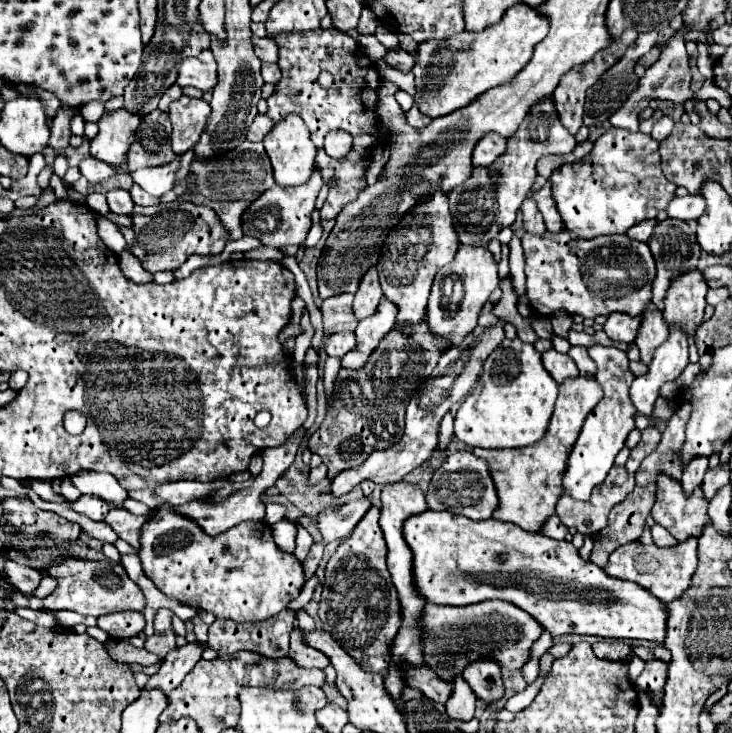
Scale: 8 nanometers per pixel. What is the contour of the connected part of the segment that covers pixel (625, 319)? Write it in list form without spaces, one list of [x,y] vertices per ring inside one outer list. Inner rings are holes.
[[[610,314],[606,324],[604,324],[604,332],[608,334],[610,340],[614,342],[634,342],[638,330],[642,324],[642,314],[636,318],[630,318],[628,314]]]

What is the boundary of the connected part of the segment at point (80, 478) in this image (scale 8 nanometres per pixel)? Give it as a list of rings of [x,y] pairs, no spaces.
[[[80,472],[80,474],[74,474],[70,480],[82,494],[94,494],[118,506],[128,498],[128,492],[120,486],[120,482],[112,474],[106,474],[106,472],[104,474]]]

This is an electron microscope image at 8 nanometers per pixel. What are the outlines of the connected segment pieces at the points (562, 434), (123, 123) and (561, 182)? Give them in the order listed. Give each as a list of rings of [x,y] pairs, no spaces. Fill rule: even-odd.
[[[592,374],[566,378],[560,384],[556,408],[552,412],[548,430],[540,442],[526,446],[524,450],[488,450],[488,448],[472,450],[476,456],[488,460],[490,464],[490,472],[500,498],[500,506],[496,508],[494,514],[496,520],[518,524],[528,532],[538,532],[546,518],[554,514],[554,506],[560,498],[560,472],[564,472],[568,450],[572,448],[572,442],[576,442],[586,414],[598,404],[600,394],[602,388]]]
[[[126,108],[104,112],[98,126],[98,136],[90,142],[90,154],[102,162],[120,166],[126,158],[128,146],[136,140],[136,128],[140,124],[140,114],[132,114]]]
[[[602,134],[594,140],[592,152],[572,164],[562,164],[550,176],[552,198],[572,238],[594,238],[600,234],[626,234],[626,230],[642,220],[654,218],[676,196],[676,184],[668,182],[660,170],[658,142],[648,134]]]

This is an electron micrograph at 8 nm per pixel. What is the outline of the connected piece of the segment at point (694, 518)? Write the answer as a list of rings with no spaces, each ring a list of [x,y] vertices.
[[[660,472],[656,480],[656,504],[652,508],[652,518],[678,542],[684,542],[690,536],[698,538],[710,520],[708,500],[700,486],[686,496],[676,478]]]

